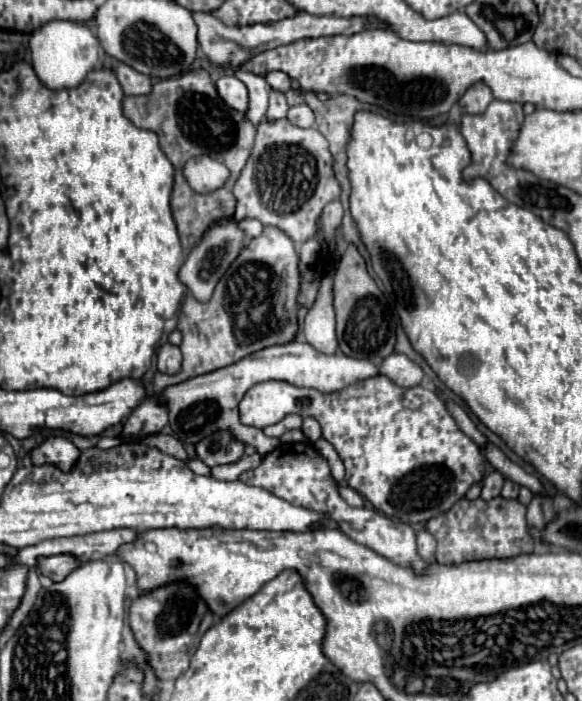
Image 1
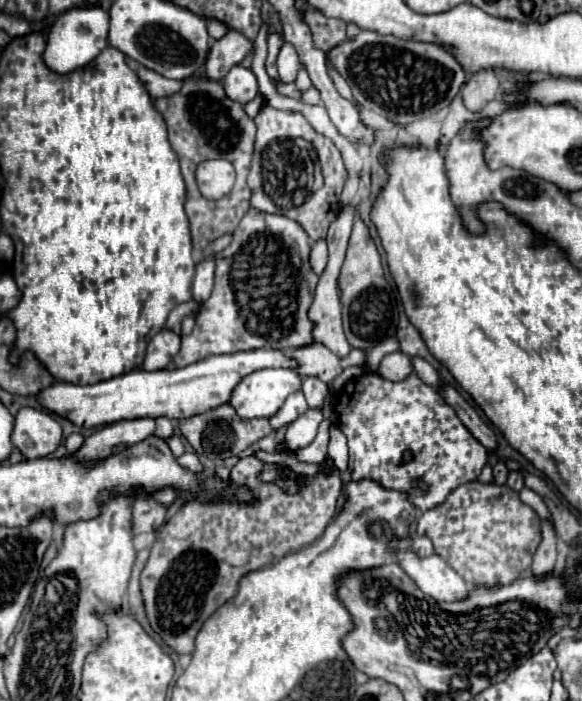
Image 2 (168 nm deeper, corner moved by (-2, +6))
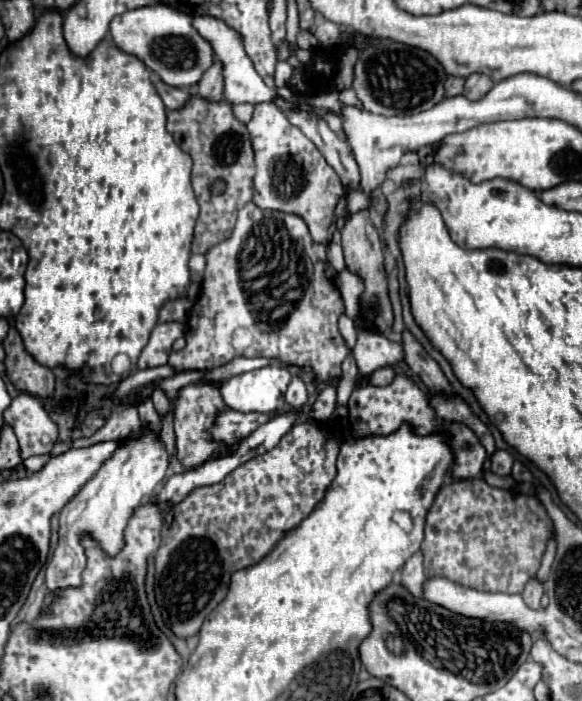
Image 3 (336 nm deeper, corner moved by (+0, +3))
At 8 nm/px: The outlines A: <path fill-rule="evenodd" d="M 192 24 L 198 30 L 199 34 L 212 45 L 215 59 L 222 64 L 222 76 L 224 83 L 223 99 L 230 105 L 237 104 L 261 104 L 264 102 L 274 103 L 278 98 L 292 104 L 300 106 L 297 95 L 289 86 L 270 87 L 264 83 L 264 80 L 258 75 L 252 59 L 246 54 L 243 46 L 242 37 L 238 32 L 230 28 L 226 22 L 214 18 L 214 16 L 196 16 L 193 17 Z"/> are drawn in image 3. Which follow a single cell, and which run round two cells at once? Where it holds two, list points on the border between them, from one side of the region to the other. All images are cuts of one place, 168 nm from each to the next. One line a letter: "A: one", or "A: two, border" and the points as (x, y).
A: one

